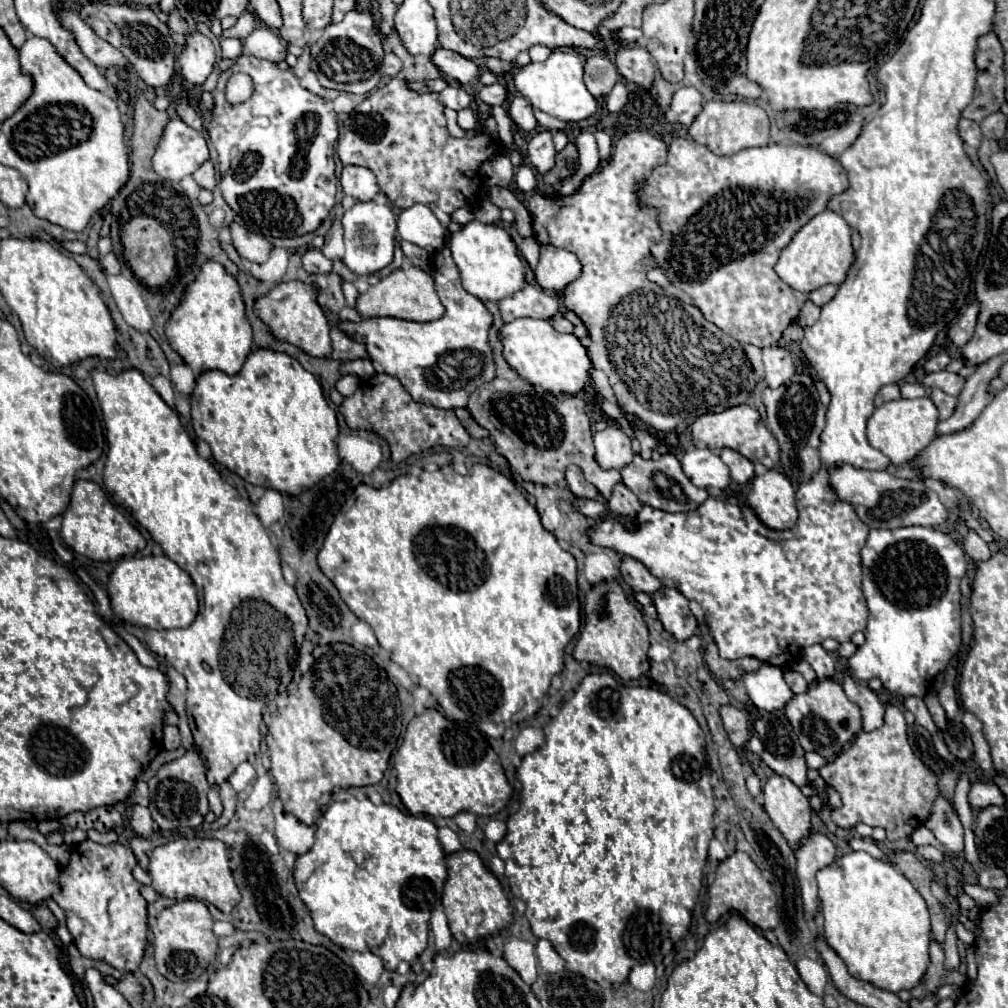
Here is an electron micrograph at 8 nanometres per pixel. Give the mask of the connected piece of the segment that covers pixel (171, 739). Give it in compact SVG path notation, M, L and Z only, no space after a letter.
M164 726L164 748L176 750L180 746L180 732L176 726Z

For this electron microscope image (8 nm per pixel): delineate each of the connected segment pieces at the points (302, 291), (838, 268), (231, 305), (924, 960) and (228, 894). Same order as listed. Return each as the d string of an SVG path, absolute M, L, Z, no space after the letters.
M284 282L272 288L268 294L256 300L254 304L254 314L270 328L270 332L284 342L294 344L308 356L328 356L332 346L330 346L330 324L326 314L316 302L316 294L312 286L306 286L302 282Z
M824 210L792 236L790 244L780 252L774 270L788 286L808 294L826 284L842 284L852 262L854 256L850 242L850 226L836 212Z
M206 262L200 268L200 278L188 286L182 304L166 324L166 336L172 350L192 368L194 376L206 370L238 374L252 350L252 330L244 318L244 302L238 282L224 272L218 262Z
M850 852L824 866L816 878L826 920L826 942L844 960L848 972L892 992L914 988L930 962L930 916L904 874L894 864L876 860L866 852Z
M178 837L174 842L158 846L150 854L148 872L152 876L150 886L158 894L178 902L196 898L214 904L222 912L230 912L240 902L240 892L236 890L236 882L228 866L228 850L218 839Z

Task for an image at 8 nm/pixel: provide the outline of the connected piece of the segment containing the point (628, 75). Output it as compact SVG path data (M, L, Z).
M642 46L620 48L616 52L616 66L618 66L618 72L626 80L630 80L630 82L634 82L646 90L650 90L654 80L656 80L658 68L654 64L654 58Z

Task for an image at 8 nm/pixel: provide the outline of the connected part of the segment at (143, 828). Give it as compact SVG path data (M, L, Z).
M134 806L130 826L132 826L134 834L138 834L142 838L148 838L154 832L154 820L150 818L150 810L144 808L144 806Z

